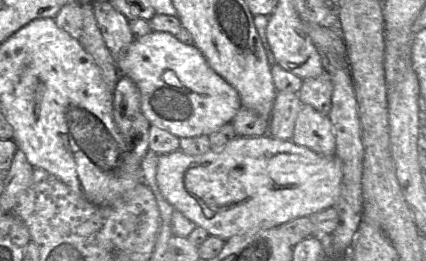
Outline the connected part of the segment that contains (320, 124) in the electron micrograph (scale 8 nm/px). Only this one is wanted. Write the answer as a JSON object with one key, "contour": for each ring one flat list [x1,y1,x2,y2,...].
{"contour":[[302,104,295,120,292,141,324,156,335,156,335,134,327,116]]}

